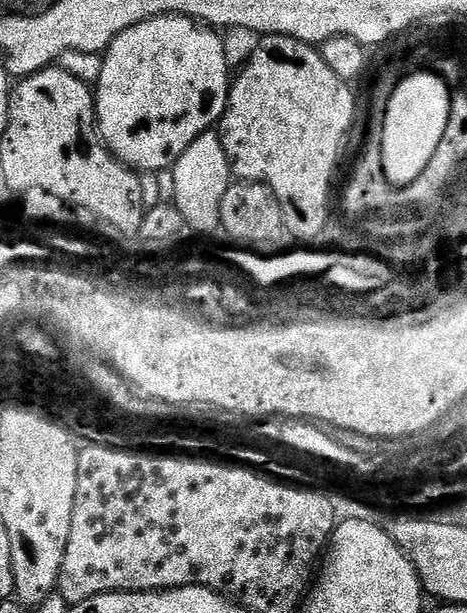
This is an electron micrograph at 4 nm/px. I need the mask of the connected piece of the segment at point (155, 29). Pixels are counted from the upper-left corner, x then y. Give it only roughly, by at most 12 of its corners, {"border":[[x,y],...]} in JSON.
{"border":[[152,18],[113,37],[97,132],[168,171],[225,115],[216,29]]}

